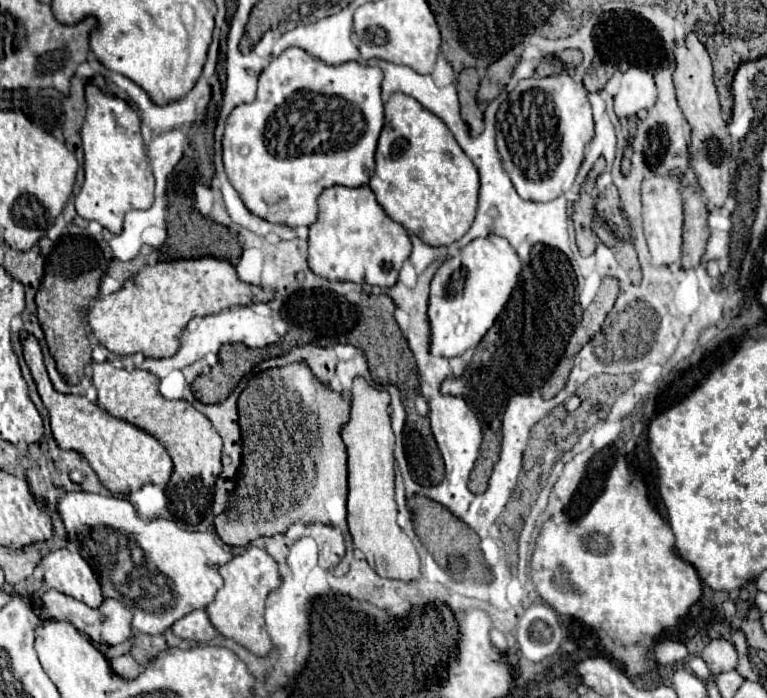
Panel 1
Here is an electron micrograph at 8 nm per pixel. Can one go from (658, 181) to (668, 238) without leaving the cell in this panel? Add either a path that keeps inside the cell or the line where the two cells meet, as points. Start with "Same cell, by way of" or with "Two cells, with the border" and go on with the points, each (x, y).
Same cell, by way of (664, 211)

